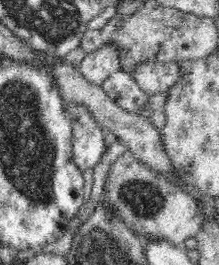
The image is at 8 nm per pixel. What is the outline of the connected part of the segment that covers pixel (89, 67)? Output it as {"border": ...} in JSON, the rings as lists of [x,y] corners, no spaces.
{"border":[[[103,45],[87,55],[78,67],[78,71],[90,83],[103,86],[107,77],[111,77],[115,71],[121,68],[120,50],[117,45]]]}

